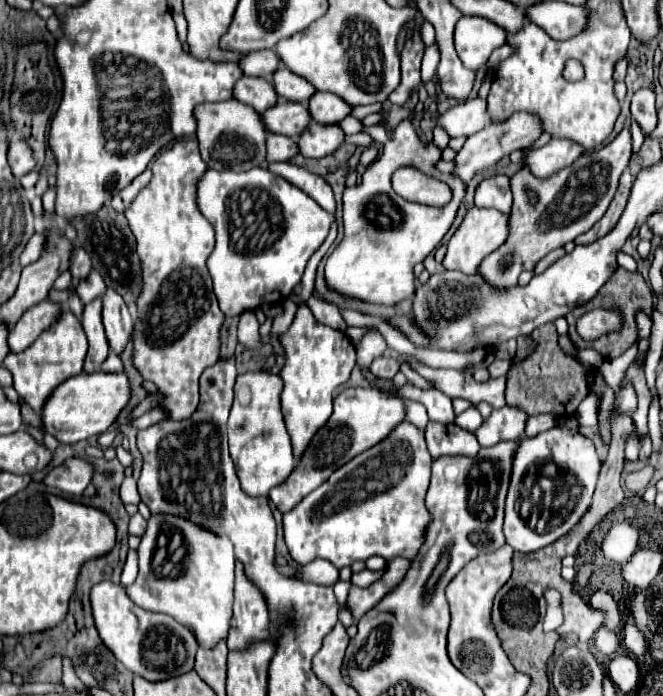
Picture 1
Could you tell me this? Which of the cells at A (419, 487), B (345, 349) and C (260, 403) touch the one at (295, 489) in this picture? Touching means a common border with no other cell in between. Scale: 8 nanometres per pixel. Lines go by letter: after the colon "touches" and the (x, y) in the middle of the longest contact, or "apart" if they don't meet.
A: touches (343, 465)
B: touches (321, 425)
C: touches (282, 481)

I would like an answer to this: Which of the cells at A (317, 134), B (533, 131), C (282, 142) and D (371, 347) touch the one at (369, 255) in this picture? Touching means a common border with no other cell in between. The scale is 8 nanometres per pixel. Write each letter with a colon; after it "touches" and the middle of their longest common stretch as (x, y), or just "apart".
A: apart
B: touches (460, 177)
C: apart
D: apart

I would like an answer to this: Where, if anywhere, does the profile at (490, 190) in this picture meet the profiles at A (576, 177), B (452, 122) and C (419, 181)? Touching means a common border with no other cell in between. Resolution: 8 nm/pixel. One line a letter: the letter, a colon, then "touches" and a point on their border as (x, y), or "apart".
A: touches (511, 194)
B: apart
C: apart

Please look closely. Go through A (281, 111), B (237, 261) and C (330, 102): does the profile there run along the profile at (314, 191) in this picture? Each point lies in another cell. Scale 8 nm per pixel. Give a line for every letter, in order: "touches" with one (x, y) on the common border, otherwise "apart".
A: apart
B: touches (302, 191)
C: apart

